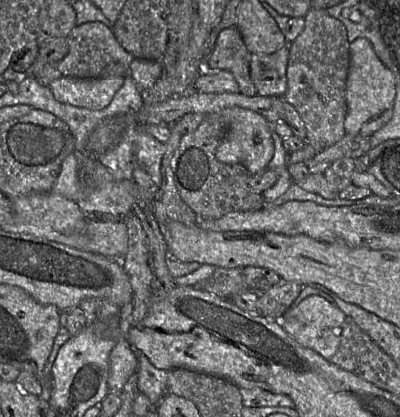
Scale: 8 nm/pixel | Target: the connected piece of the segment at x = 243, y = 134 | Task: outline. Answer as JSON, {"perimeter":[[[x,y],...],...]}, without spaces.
{"perimeter":[[[239,107],[227,108],[220,112],[209,114],[220,118],[225,126],[225,135],[218,145],[215,156],[224,164],[241,164],[251,175],[258,174],[268,168],[274,157],[274,143],[272,139],[273,124],[261,115]]]}

